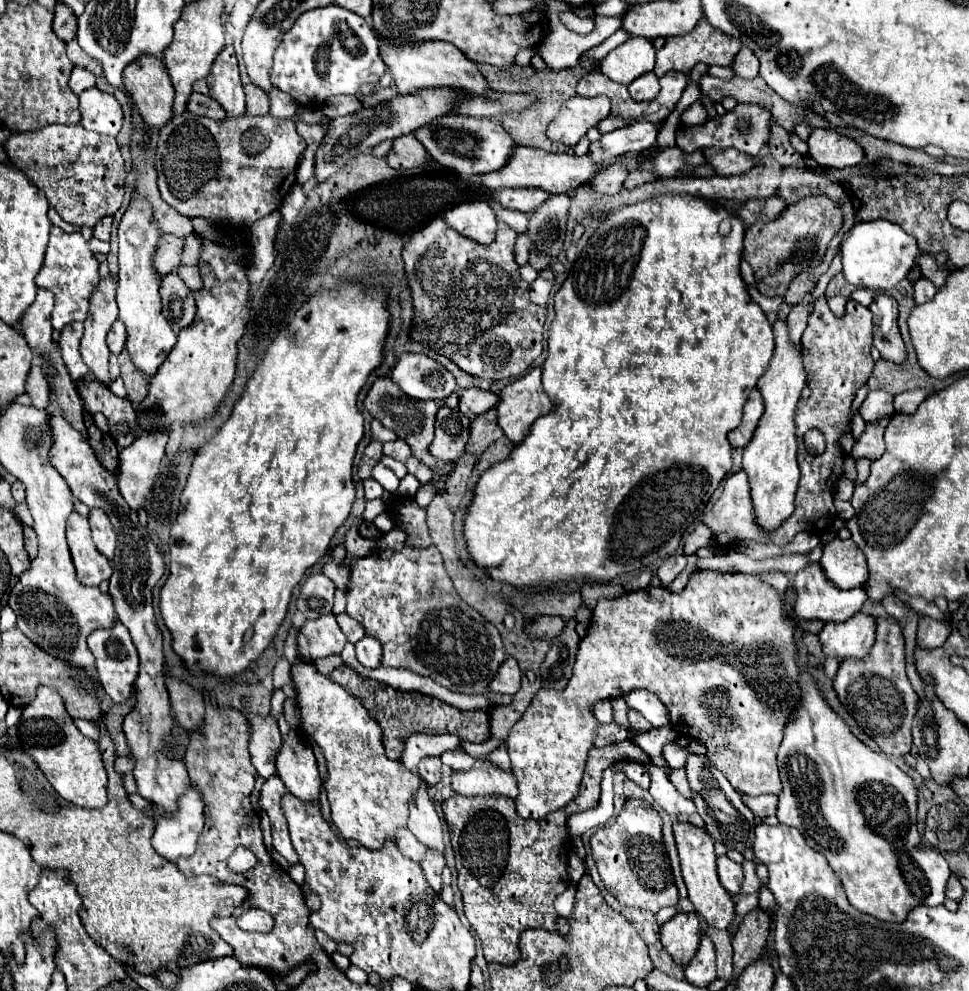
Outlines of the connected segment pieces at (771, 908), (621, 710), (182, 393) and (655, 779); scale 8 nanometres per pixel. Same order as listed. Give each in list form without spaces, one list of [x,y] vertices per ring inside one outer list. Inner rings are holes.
[[[765,885],[761,887],[759,892],[759,907],[762,910],[770,913],[771,917],[774,918],[776,902],[772,893],[767,888],[765,888]]]
[[[619,698],[619,700],[613,700],[611,704],[613,704],[613,712],[615,712],[615,722],[623,724],[625,730],[631,734],[631,728],[629,728],[629,722],[627,722],[627,704],[625,704],[625,700]]]
[[[201,240],[201,244],[203,256],[199,268],[205,286],[201,292],[195,292],[197,314],[193,324],[179,332],[175,350],[159,366],[155,378],[149,378],[149,394],[137,406],[137,428],[141,430],[169,430],[175,422],[207,422],[215,416],[235,376],[237,342],[249,320],[249,282],[243,264],[245,248],[225,248],[209,240]]]
[[[647,764],[647,770],[649,770],[649,776],[651,776],[651,796],[655,798],[655,802],[667,810],[669,816],[677,818],[679,814],[697,814],[695,810],[695,804],[687,798],[683,798],[675,786],[669,782],[669,778],[665,776],[665,772],[661,768],[657,768],[655,764]]]

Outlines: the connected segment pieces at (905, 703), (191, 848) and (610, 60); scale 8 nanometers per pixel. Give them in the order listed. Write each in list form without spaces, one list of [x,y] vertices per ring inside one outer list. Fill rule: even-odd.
[[[891,616],[877,618],[877,640],[863,660],[847,658],[841,662],[833,688],[839,702],[853,714],[857,726],[865,730],[887,756],[903,758],[909,754],[913,744],[911,724],[919,698],[905,674],[905,640],[901,628]]]
[[[187,788],[179,798],[179,810],[171,818],[161,818],[151,838],[153,848],[169,862],[191,858],[195,854],[197,836],[203,828],[203,800],[197,790]]]
[[[631,36],[625,44],[607,54],[603,62],[599,62],[599,70],[619,84],[633,82],[641,74],[651,72],[653,66],[655,66],[655,48],[651,40],[639,36]]]

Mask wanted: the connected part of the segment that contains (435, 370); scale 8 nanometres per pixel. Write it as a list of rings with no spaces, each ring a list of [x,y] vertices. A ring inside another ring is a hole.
[[[401,354],[391,380],[417,400],[445,400],[455,390],[455,378],[423,354]]]

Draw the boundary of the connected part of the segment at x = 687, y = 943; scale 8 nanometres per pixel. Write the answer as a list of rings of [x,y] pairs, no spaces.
[[[679,912],[659,930],[665,952],[679,966],[687,966],[701,942],[701,922],[695,912]]]

